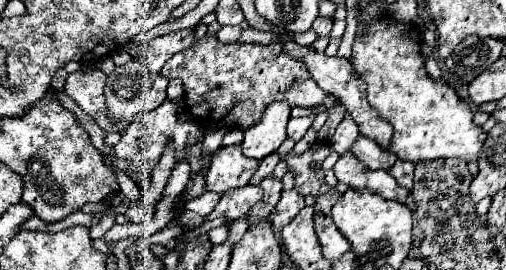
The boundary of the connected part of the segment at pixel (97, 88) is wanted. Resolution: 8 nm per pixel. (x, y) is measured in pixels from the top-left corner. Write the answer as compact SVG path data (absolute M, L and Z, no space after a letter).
M91 70L91 72L73 72L69 74L65 82L65 94L71 96L103 130L107 132L121 132L121 124L113 126L107 116L105 116L105 96L103 96L103 86L105 86L107 76L101 70Z

